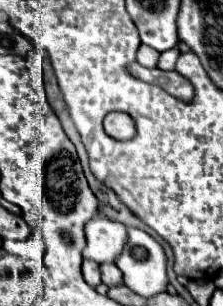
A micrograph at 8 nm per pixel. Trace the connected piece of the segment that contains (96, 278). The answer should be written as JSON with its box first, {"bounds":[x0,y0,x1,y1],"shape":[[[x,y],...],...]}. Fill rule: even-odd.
{"bounds":[83,261,101,287],"shape":[[[83,261],[83,277],[91,287],[97,287],[101,283],[101,273],[99,273],[99,263],[95,261]]]}

